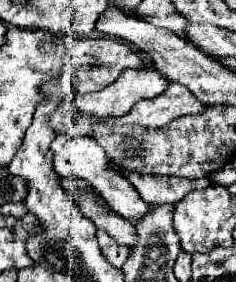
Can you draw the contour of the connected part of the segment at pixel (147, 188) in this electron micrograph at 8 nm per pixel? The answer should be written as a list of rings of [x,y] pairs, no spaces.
[[[115,165],[115,171],[121,171],[127,177],[127,181],[135,187],[139,197],[143,197],[143,201],[149,201],[149,205],[175,203],[183,199],[189,191],[205,187],[205,179],[187,181],[179,177],[153,177],[153,175],[141,175],[135,171],[125,171],[119,165]]]

